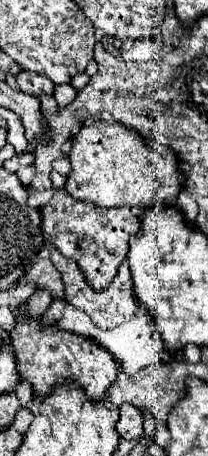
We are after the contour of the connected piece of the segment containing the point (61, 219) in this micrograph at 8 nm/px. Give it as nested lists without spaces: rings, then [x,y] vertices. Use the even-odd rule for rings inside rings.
[[[61,188],[55,190],[51,202],[41,210],[41,228],[51,236],[51,244],[63,256],[77,260],[93,290],[105,290],[127,256],[129,236],[139,234],[139,218],[133,216],[127,206],[99,208],[91,202],[73,200],[73,196]]]

